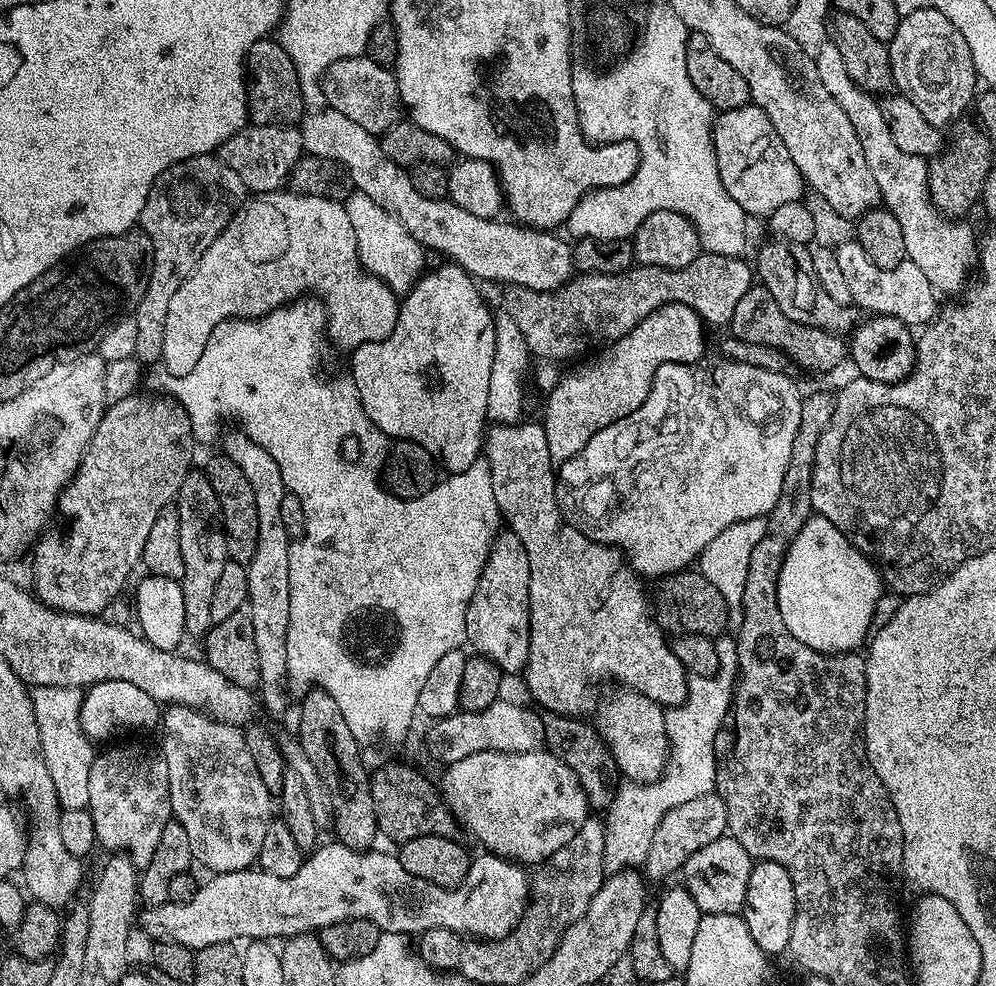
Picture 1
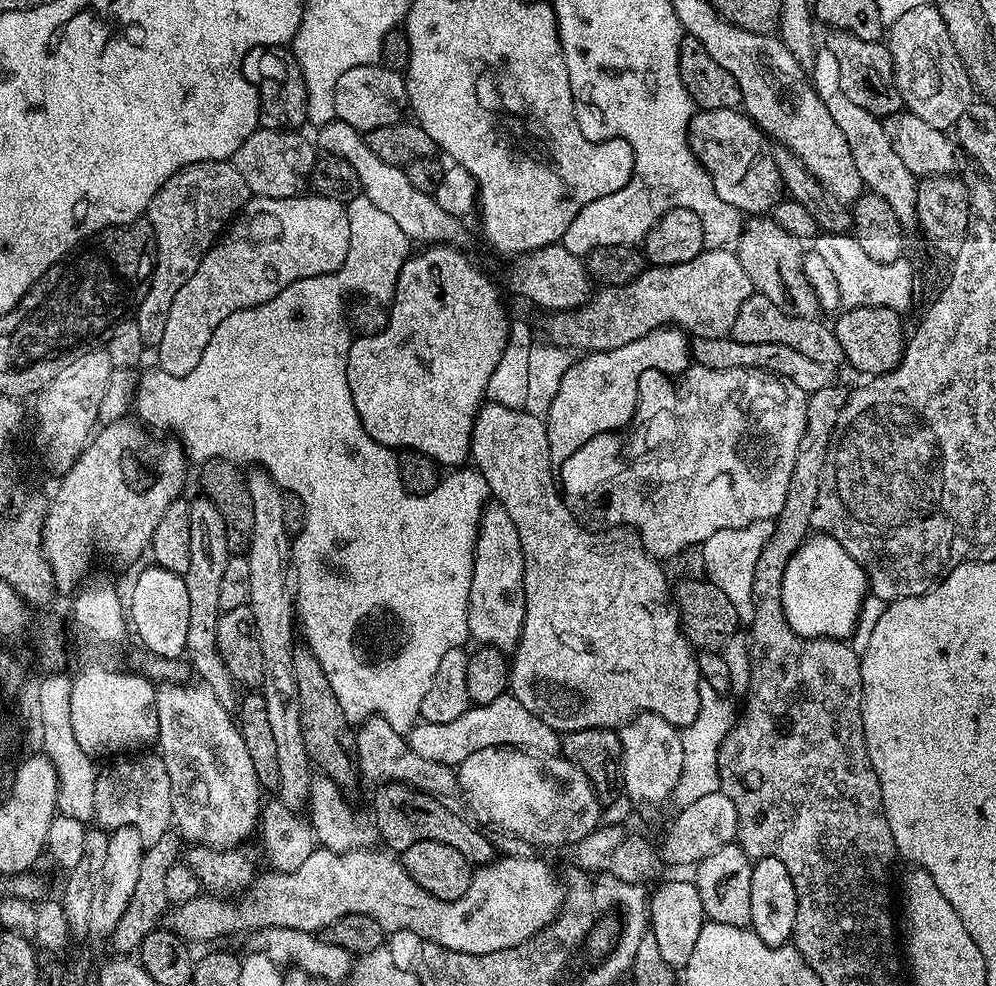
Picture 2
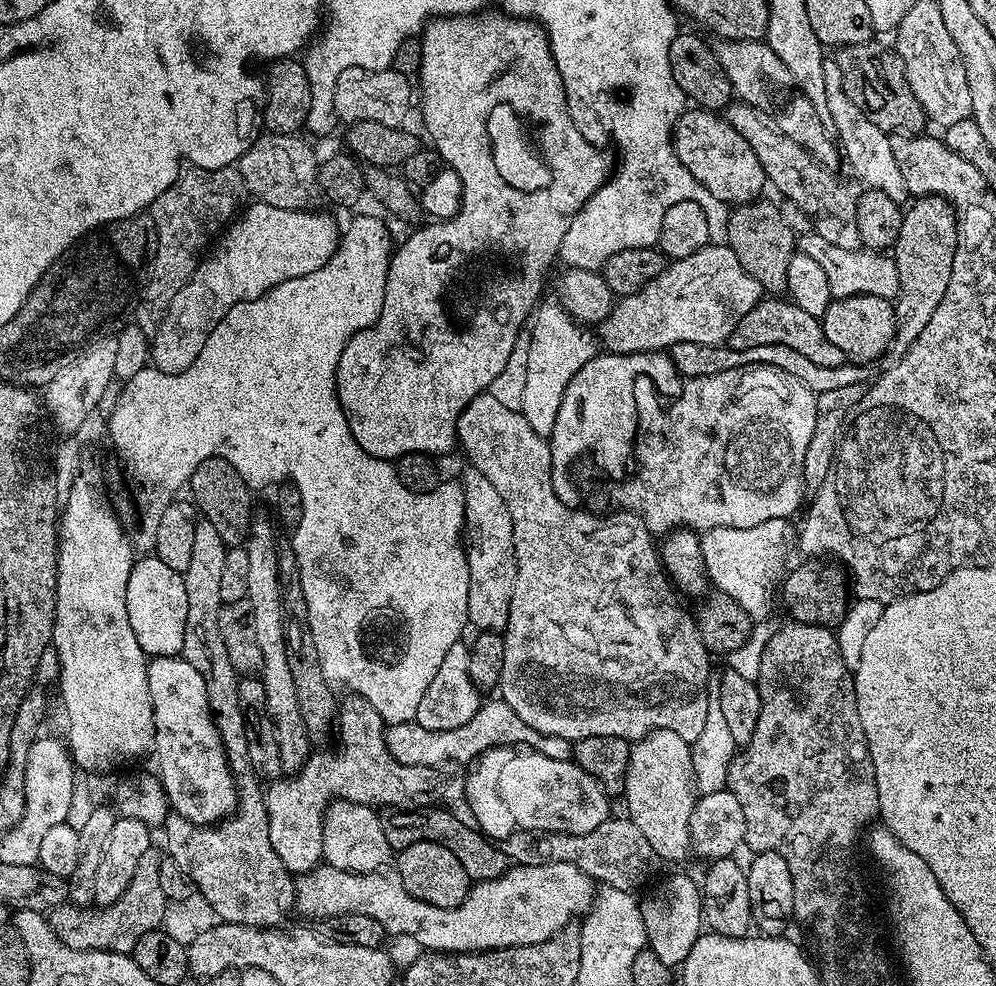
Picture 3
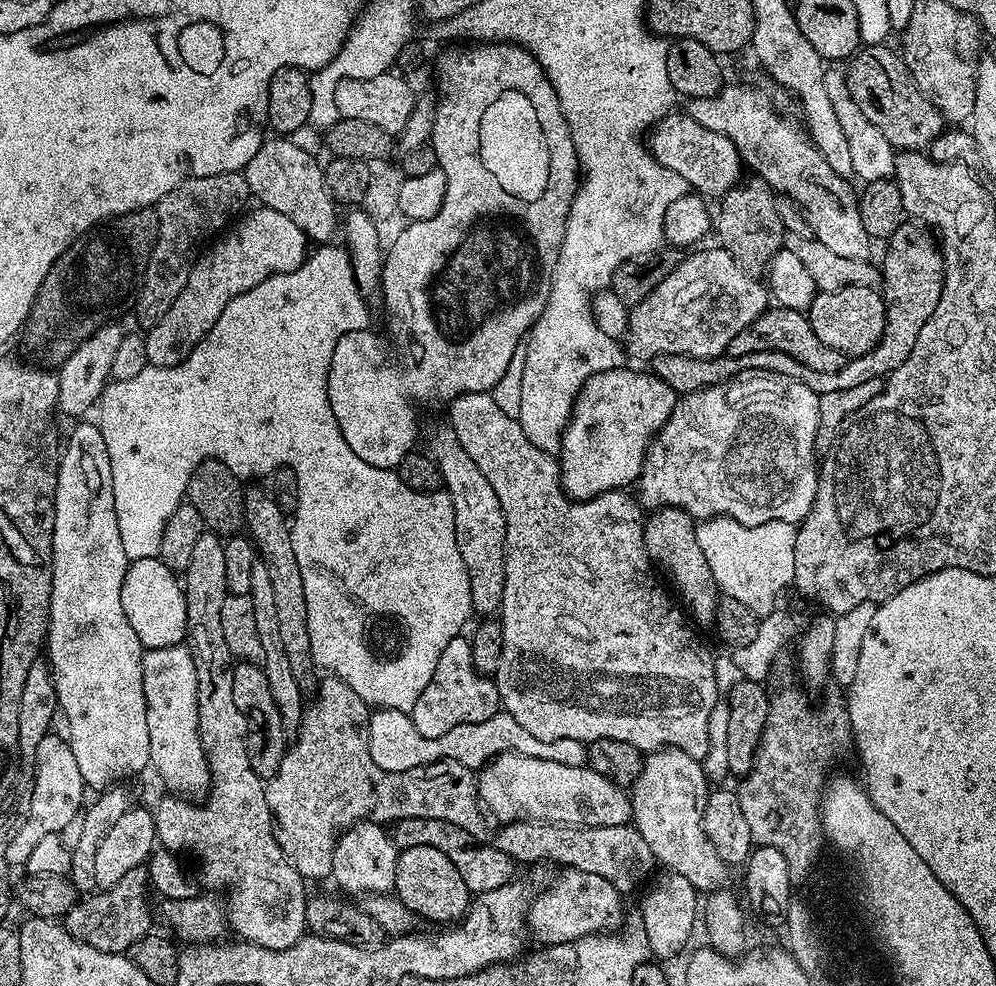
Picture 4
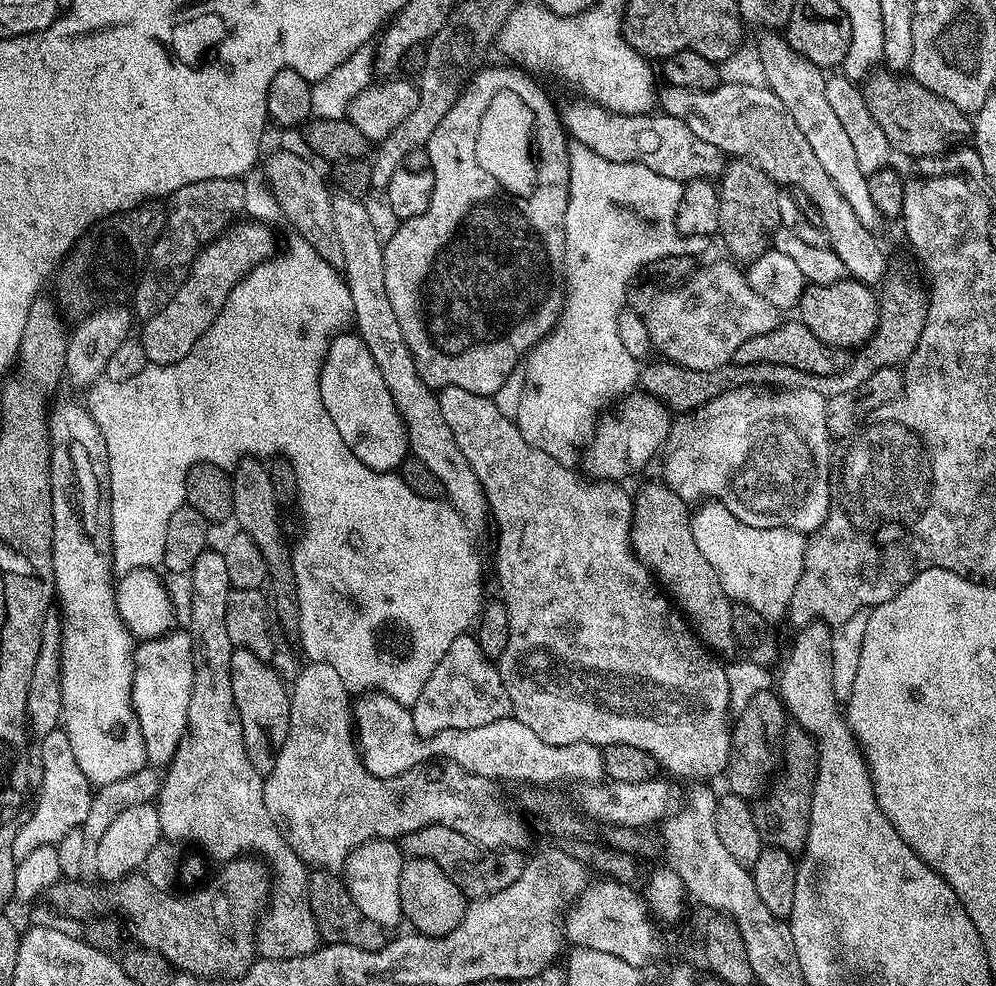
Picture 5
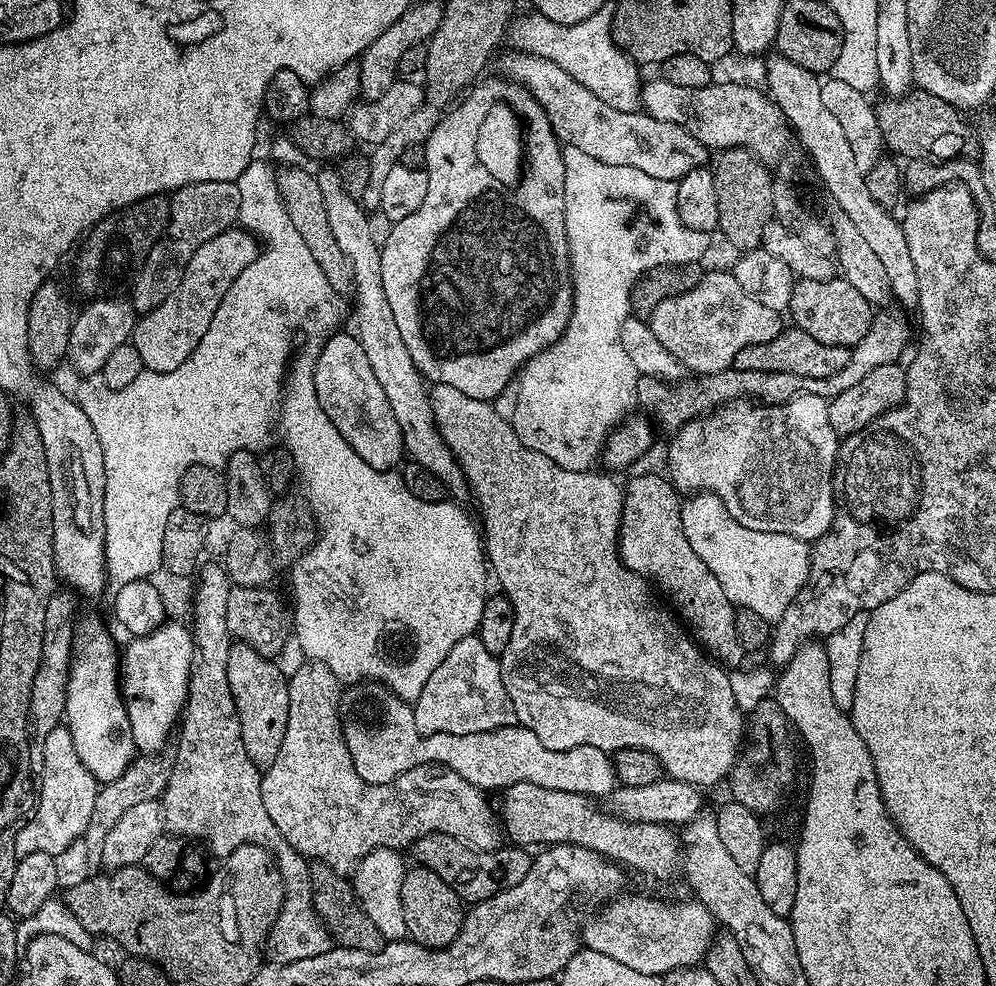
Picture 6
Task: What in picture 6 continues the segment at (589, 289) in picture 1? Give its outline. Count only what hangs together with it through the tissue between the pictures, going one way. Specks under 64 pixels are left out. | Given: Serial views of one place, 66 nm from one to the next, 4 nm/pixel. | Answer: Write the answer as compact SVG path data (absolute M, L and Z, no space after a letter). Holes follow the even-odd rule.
M731 271L708 272L685 292L654 306L650 325L662 344L692 374L709 376L732 367L734 358L746 346L770 342L782 331L781 313L762 306L732 277Z

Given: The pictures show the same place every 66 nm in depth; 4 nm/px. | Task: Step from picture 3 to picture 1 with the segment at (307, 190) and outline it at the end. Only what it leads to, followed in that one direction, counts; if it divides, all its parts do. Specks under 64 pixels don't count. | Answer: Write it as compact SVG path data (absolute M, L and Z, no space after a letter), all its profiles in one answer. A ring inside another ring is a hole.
M249 123L218 149L219 159L223 160L238 178L242 178L245 189L249 193L279 192L288 183L288 175L294 170L300 157L305 155L304 143L299 127L281 126L279 124Z

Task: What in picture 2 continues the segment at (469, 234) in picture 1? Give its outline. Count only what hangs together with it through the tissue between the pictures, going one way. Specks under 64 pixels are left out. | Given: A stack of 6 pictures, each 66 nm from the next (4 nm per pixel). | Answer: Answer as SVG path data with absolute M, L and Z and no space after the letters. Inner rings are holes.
M334 119L329 124L320 126L316 134L314 140L319 151L329 156L346 158L346 162L354 166L354 174L358 174L362 195L370 198L370 202L374 202L378 210L383 210L387 216L394 218L394 222L398 222L402 234L406 234L409 241L421 240L421 245L435 246L456 242L459 238L461 221L446 214L446 210L442 210L442 206L438 206L429 193L414 190L414 186L410 186L410 178L406 178L403 167L382 162L381 158L370 150L360 129ZM563 243L551 244L533 252L525 252L515 261L512 268L512 284L532 304L540 308L548 308L552 312L567 312L584 304L594 291L585 261L581 257L570 254Z

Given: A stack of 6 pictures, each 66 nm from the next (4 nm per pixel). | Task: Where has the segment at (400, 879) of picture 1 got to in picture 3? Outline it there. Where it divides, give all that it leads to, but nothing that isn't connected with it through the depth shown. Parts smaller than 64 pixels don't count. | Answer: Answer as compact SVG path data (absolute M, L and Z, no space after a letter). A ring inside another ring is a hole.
M550 862L549 864L539 864L538 866L529 866L529 864L516 864L509 867L507 872L502 873L496 880L482 880L473 883L468 890L468 897L465 898L457 908L443 908L442 906L430 906L430 902L422 902L418 898L414 898L414 894L410 894L406 890L406 886L402 886L400 877L395 874L383 876L383 871L374 872L347 872L346 870L336 869L328 863L321 863L319 866L312 869L310 872L303 873L296 880L296 907L297 913L301 912L304 916L317 916L317 921L324 921L329 916L341 916L349 912L350 914L366 914L366 918L374 918L374 922L381 924L385 933L396 936L413 936L418 943L421 944L421 949L431 950L436 954L479 954L482 952L491 952L493 948L521 948L527 944L541 944L550 939L554 934L558 934L566 927L573 923L581 914L584 914L591 907L594 899L597 897L598 884L597 881L591 880L589 876L582 870L578 870L578 866L570 866L570 862Z

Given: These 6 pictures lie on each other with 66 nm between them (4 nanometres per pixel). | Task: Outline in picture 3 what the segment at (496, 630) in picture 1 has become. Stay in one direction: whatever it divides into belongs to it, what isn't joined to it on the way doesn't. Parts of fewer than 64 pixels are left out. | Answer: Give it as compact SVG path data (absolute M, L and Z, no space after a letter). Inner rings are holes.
M468 466L462 479L464 489L464 535L462 543L470 570L470 594L466 598L468 624L476 630L503 630L510 618L514 594L514 522L498 489L474 466Z

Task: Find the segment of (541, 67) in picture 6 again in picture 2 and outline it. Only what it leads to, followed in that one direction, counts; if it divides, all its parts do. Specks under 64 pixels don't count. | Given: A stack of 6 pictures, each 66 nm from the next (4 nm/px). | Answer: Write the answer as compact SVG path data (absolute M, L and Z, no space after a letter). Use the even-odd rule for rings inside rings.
M709 108L693 115L688 124L688 144L710 174L714 190L722 202L730 202L745 214L764 214L782 196L780 171L771 155L764 153L765 133L743 111L734 108Z

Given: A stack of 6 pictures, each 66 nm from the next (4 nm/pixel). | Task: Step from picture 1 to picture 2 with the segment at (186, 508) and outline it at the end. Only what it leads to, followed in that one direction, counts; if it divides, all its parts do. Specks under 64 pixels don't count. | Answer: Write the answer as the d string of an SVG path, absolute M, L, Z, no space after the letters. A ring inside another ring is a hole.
M203 494L197 496L197 500L191 501L190 510L190 570L186 570L183 577L190 596L190 622L184 651L191 671L195 675L197 672L200 675L197 677L202 683L210 686L210 690L214 690L214 698L218 698L218 702L222 702L224 708L231 709L238 700L238 685L233 680L230 670L226 670L226 664L218 654L218 630L216 629L222 615L218 606L218 594L220 594L222 574L226 570L230 549L224 533L224 523L214 502L210 502Z

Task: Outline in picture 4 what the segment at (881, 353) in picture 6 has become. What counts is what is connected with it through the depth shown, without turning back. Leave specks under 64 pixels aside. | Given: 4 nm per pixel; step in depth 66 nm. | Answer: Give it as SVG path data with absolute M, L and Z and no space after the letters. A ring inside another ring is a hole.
M905 222L890 237L886 247L888 249L884 252L884 264L882 263L882 295L886 314L884 333L874 350L851 357L842 366L842 370L834 370L834 374L822 374L822 370L810 370L810 366L802 366L802 362L790 358L790 354L759 352L738 357L725 354L714 356L711 360L699 360L682 354L653 356L650 360L651 371L677 394L697 392L699 388L709 388L753 370L785 372L790 378L794 378L794 382L802 382L802 386L810 386L810 390L818 394L830 390L850 390L850 386L870 382L870 378L891 376L894 370L898 370L898 366L902 366L902 362L906 362L906 358L910 358L910 350L914 350L914 342L918 342L918 333L922 331L922 326L926 326L926 322L930 322L930 314L934 314L934 306L938 306L938 298L942 298L944 257L933 233L916 222Z

